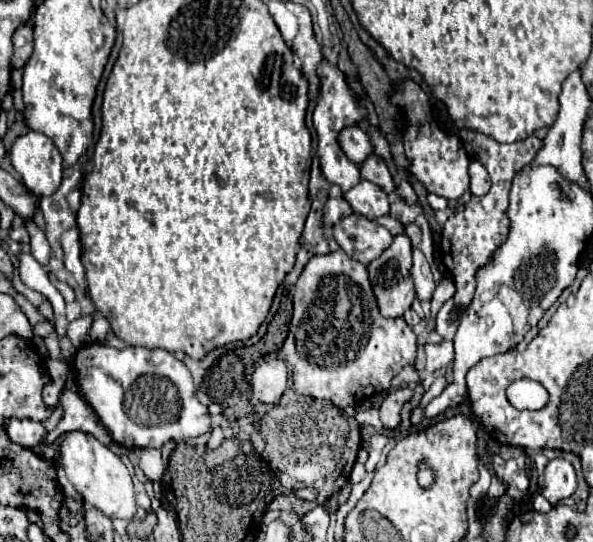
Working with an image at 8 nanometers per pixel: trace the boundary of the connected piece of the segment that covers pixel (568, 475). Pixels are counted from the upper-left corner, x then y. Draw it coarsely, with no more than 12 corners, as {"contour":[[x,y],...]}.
{"contour":[[563,457],[547,463],[541,494],[556,505],[577,489],[575,469]]}

